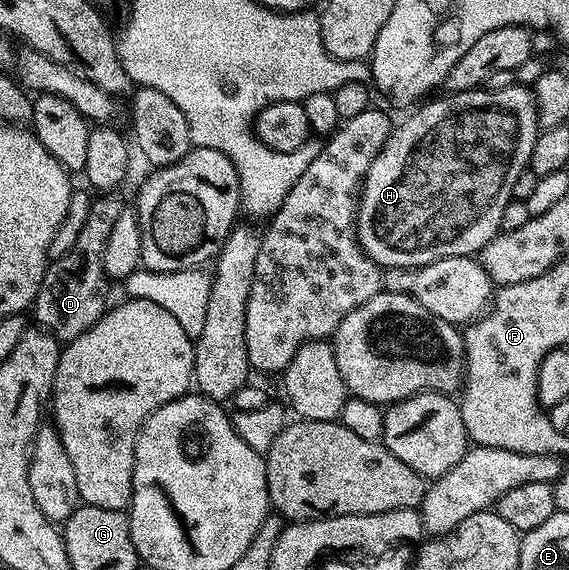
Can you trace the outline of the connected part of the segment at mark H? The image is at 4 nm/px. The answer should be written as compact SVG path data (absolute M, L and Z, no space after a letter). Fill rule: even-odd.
M496 86L444 94L441 100L421 103L413 116L393 127L378 158L370 164L360 187L360 205L356 207L356 239L381 269L415 270L451 256L475 257L500 232L502 214L508 205L506 189L518 172L531 165L536 138L542 129L531 87L492 87Z

